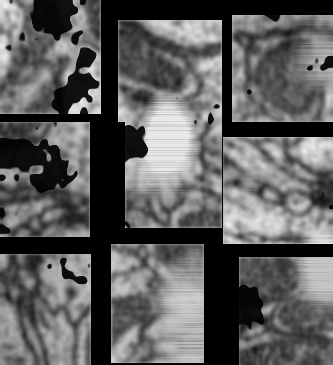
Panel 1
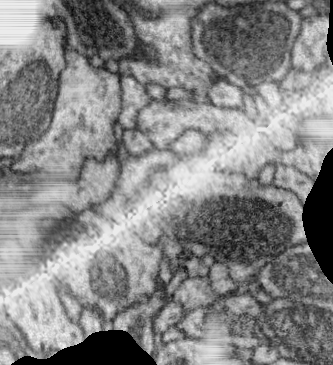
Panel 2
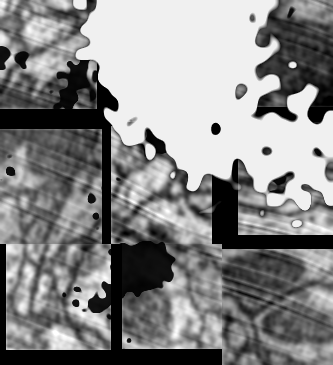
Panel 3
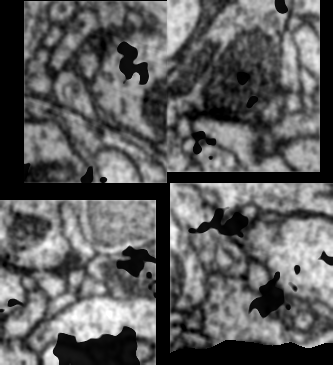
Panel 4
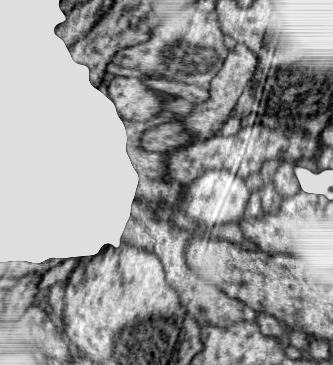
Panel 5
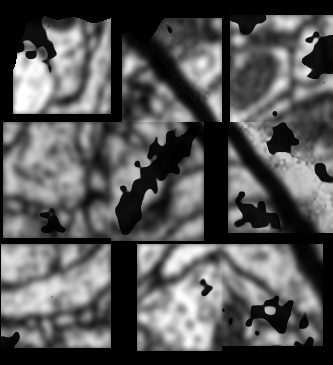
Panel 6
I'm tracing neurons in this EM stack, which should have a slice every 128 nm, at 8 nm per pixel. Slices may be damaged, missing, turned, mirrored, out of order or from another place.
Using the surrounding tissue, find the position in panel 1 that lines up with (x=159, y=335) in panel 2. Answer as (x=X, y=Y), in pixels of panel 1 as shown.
(x=127, y=340)

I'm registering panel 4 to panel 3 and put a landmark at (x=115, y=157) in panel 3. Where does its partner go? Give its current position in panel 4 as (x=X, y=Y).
(x=296, y=119)

